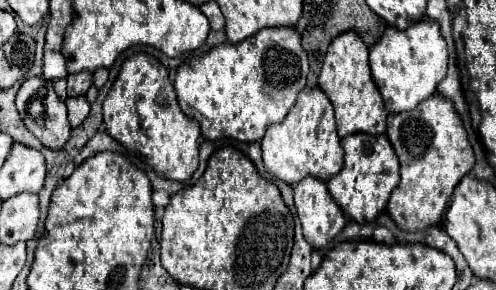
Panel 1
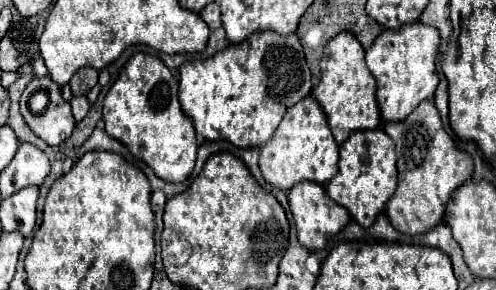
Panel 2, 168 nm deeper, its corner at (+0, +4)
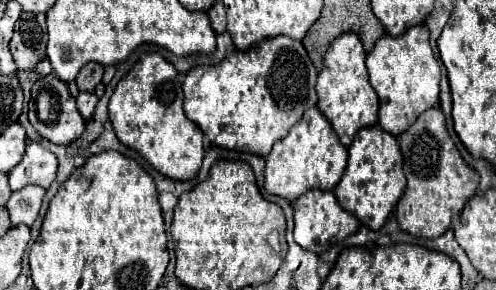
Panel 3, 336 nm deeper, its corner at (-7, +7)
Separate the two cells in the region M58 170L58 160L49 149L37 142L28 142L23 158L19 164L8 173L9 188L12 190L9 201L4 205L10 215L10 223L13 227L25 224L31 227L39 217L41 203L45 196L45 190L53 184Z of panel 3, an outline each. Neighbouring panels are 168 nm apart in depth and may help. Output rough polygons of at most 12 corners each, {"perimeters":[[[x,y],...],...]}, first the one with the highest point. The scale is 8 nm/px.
{"perimeters":[[[37,142],[8,173],[15,192],[33,184],[47,189],[58,160]],[[26,185],[4,205],[13,227],[31,227],[45,191]]]}

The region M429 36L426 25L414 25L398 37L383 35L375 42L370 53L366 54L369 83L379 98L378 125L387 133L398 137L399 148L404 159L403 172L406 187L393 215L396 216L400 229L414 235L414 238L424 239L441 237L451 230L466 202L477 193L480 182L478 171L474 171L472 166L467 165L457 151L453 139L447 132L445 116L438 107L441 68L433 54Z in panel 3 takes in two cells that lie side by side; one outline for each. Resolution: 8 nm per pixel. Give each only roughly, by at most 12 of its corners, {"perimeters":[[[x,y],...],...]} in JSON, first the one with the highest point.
{"perimeters":[[[426,25],[366,54],[378,125],[398,138],[438,106]],[[435,106],[398,138],[406,187],[393,215],[444,235],[477,193]]]}

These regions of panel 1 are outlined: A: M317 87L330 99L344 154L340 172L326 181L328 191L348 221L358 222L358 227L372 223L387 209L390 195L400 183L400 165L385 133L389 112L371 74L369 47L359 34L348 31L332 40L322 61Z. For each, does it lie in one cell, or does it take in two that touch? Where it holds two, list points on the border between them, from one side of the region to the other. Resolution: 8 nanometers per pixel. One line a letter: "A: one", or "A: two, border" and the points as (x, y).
A: two, border (384, 133), (374, 135), (372, 133), (358, 132), (340, 138)

